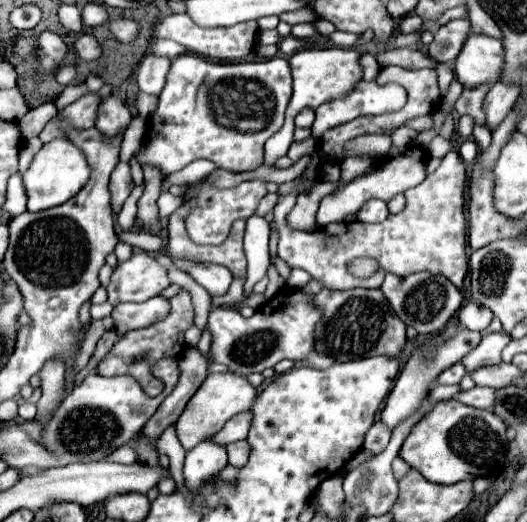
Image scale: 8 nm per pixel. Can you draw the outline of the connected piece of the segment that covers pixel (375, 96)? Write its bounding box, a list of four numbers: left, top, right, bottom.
[312,81,406,139]

